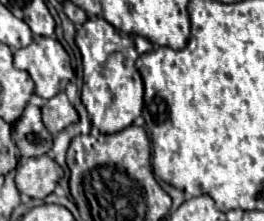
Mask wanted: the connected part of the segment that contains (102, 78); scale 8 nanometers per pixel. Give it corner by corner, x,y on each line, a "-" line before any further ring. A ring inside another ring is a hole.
92,16
78,28
76,46
80,48
82,66
84,66
84,86
81,90
81,101
88,110
90,122
104,134
114,134
114,132
124,130
126,126
130,126
134,122
134,118
138,118
142,114
144,108
144,84
140,72
134,66
136,58
138,58
134,38
122,34
118,28
114,28
104,18

